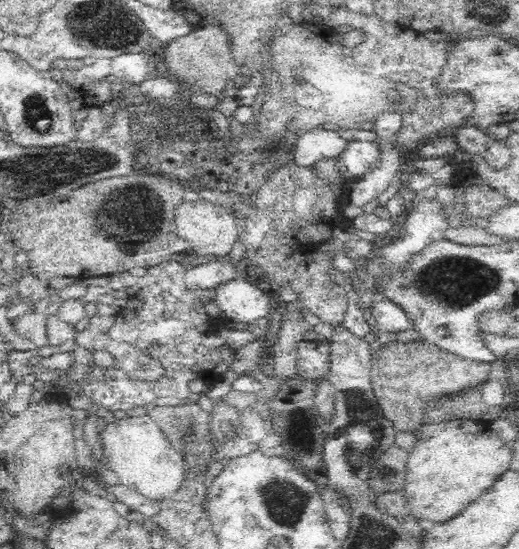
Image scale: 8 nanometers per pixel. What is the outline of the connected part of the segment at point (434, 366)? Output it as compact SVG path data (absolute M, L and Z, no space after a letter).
M396 340L388 342L377 351L373 351L372 356L371 384L378 404L382 408L382 413L394 424L396 431L415 434L422 427L423 409L428 400L436 400L440 396L464 392L467 389L480 386L484 381L488 381L491 370L490 362L462 358L426 341L404 343Z

